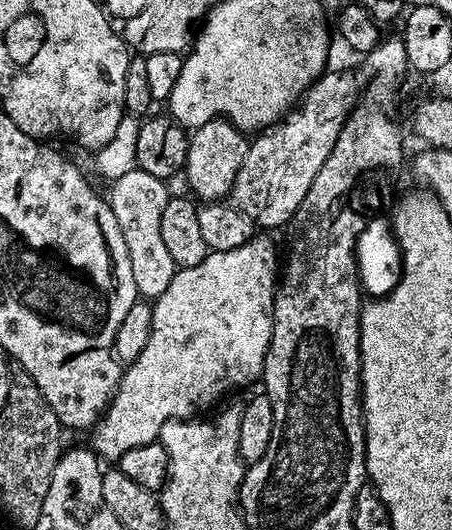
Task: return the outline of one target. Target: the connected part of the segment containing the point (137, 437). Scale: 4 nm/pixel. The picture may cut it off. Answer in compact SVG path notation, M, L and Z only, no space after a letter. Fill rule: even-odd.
M256 234L255 238L245 241L245 245L241 245L237 249L211 251L205 257L205 261L201 261L201 265L193 265L192 267L176 270L173 281L169 281L169 289L165 289L165 293L161 293L153 300L151 303L151 332L149 333L149 339L145 341L145 347L141 349L137 361L126 364L123 376L119 378L119 387L116 389L115 395L107 407L107 412L103 415L97 427L100 435L99 440L93 444L93 447L104 460L117 461L125 453L129 453L129 449L137 449L141 445L149 445L156 442L159 438L160 429L171 419L194 419L200 413L206 412L203 410L218 395L223 395L226 391L233 390L234 387L247 387L254 379L256 382L262 376L265 353L269 349L269 341L273 333L273 321L275 320L273 317L273 305L275 304L277 290L277 255L275 259L275 247L263 235L266 234Z

